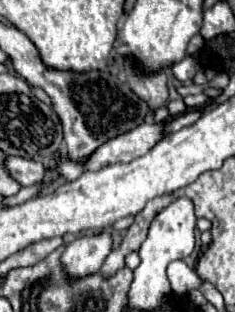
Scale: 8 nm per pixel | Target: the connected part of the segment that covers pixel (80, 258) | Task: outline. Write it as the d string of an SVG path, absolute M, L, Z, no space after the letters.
M80 234L76 240L66 244L62 264L70 276L88 276L98 272L106 256L112 252L112 234Z

